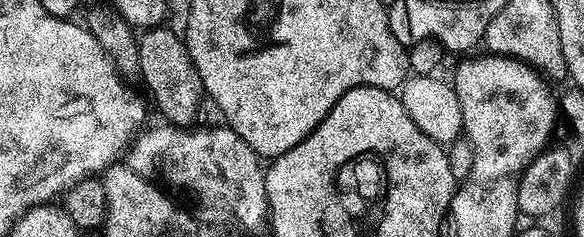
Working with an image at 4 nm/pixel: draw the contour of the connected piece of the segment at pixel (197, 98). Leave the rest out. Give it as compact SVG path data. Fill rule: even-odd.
M160 25L144 30L139 35L139 52L141 53L141 79L147 82L159 111L168 124L190 128L199 115L199 106L205 103L203 82L187 52L186 42L179 39L167 28Z

